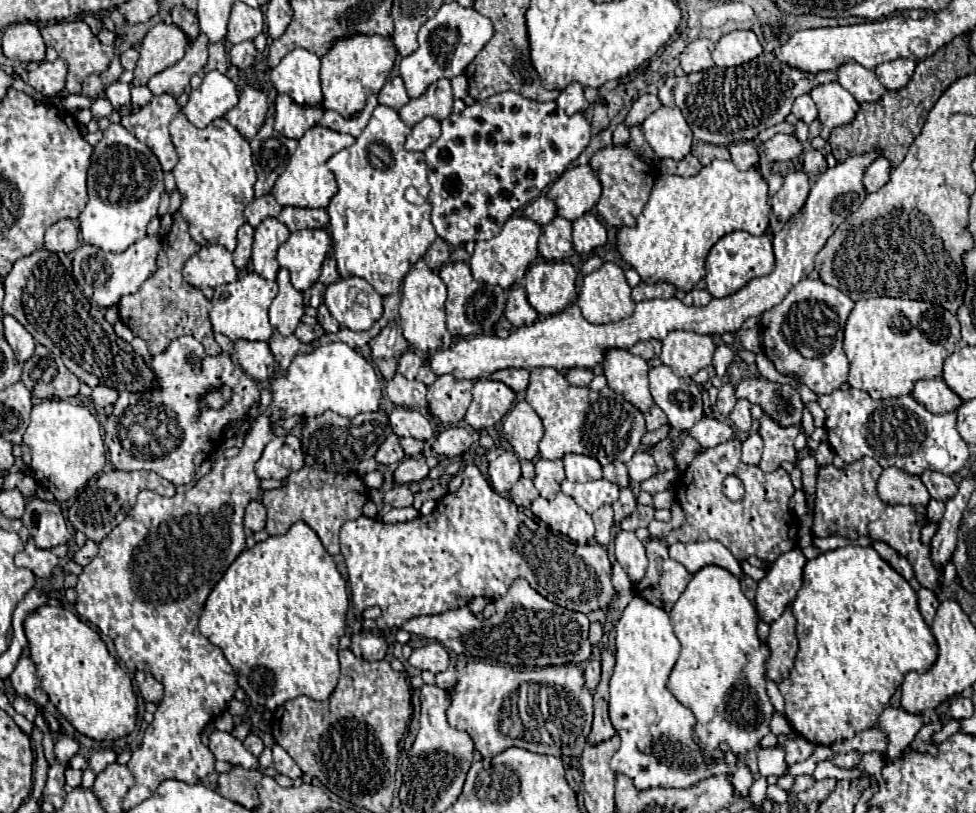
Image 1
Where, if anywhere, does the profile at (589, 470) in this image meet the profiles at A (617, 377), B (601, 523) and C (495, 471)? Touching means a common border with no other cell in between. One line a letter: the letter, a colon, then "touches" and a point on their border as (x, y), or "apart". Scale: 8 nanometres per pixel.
A: apart
B: apart
C: apart

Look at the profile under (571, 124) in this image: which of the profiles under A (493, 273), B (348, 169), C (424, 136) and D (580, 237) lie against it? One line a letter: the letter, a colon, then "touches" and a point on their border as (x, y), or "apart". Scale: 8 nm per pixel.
A: touches (500, 230)
B: touches (428, 194)
C: touches (436, 138)
D: apart

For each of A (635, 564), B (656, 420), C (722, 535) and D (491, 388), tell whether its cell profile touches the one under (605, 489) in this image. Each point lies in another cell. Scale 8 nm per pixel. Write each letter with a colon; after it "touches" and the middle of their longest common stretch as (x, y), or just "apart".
A: apart
B: apart
C: apart
D: apart

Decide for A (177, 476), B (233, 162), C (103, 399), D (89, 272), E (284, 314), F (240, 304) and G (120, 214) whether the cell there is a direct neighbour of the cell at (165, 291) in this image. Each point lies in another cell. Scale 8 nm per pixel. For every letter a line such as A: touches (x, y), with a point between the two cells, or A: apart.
A: touches (177, 338)
B: touches (188, 229)
C: apart
D: touches (148, 278)
E: apart
F: touches (209, 317)
G: apart

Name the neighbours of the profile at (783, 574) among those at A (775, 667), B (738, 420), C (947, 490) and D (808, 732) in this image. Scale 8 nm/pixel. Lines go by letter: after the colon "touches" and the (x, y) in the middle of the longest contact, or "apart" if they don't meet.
A: touches (781, 614)
B: apart
C: apart
D: touches (801, 583)

